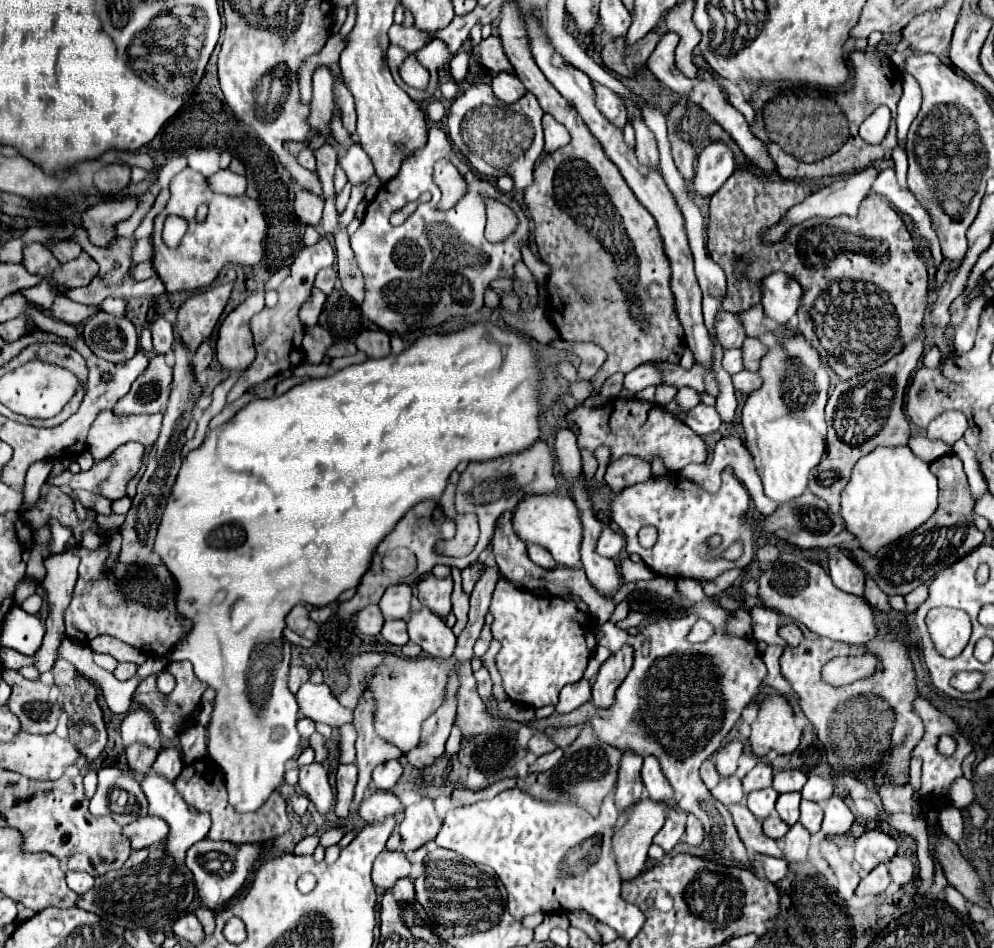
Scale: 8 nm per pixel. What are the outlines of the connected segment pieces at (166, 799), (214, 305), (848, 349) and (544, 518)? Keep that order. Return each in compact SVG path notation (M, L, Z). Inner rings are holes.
M148 772L146 776L142 776L140 780L140 786L148 798L148 804L150 804L150 816L158 816L158 818L164 818L170 826L170 832L166 836L166 852L170 856L176 858L178 864L184 862L184 856L186 856L186 850L190 846L194 846L196 842L204 840L208 830L210 830L210 816L206 812L196 812L192 814L188 804L184 802L184 798L180 796L180 792L174 788L174 782L172 780L164 780L162 776L154 774L154 772Z
M224 282L214 290L202 290L190 296L178 310L178 332L186 348L194 354L196 348L212 334L228 298L232 282Z
M752 166L736 168L734 174L726 180L726 184L714 192L710 198L710 228L708 228L708 240L706 248L710 258L722 266L728 278L728 294L722 302L724 310L728 312L742 312L750 306L760 304L760 282L762 278L770 276L772 272L786 272L790 278L800 280L800 286L804 290L802 304L798 308L798 332L820 352L820 358L842 378L848 380L852 376L858 376L862 372L868 372L870 368L878 368L886 364L890 358L894 358L906 344L910 344L922 328L924 316L926 316L926 304L924 298L928 294L928 272L926 264L920 260L920 256L914 250L914 242L910 232L906 230L906 224L902 222L900 214L890 208L890 202L874 192L870 192L862 204L856 218L850 216L838 216L838 218L810 218L796 226L792 226L780 242L764 242L766 230L770 226L778 224L786 218L788 210L802 202L808 194L814 190L820 190L816 184L802 184L802 182L790 182L790 180L770 180L760 170L754 170ZM734 256L744 256L754 260L750 266L746 280L736 280L734 276Z
M528 496L518 504L518 510L514 510L514 530L522 540L528 544L540 544L544 546L556 560L558 566L566 568L582 568L580 560L580 542L582 542L582 518L578 516L578 506L568 496Z

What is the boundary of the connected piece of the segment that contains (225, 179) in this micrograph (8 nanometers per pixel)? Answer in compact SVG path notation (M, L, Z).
M218 170L208 178L208 184L212 192L220 192L220 194L244 194L246 190L246 178L230 170Z

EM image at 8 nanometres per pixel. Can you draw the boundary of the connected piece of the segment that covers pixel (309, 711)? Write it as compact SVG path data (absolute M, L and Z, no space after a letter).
M304 682L296 694L300 712L312 720L322 720L330 726L342 726L352 722L352 710L338 704L326 684Z

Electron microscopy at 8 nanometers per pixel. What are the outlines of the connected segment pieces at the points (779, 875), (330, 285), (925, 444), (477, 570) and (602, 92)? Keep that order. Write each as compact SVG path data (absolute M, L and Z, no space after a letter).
M756 854L754 858L762 864L762 868L764 868L764 876L766 876L772 884L780 882L780 880L788 874L788 864L786 864L786 860L768 858L768 856L762 856L762 854Z
M324 268L324 270L320 270L320 272L318 272L314 286L316 286L316 288L320 288L324 294L330 294L330 292L334 290L336 276L338 276L338 274L336 274L336 270L334 270L334 268Z
M918 430L918 434L910 436L908 446L910 446L910 450L912 450L918 458L922 458L922 460L928 462L928 464L934 462L936 458L946 456L946 454L952 452L952 446L948 446L948 444L942 442L942 440L930 440L924 430Z
M474 562L472 568L462 570L462 588L464 588L466 594L472 594L474 584L480 580L482 572L484 572L484 564L482 562Z
M592 82L594 90L596 90L596 106L598 110L612 122L616 124L618 128L624 128L624 124L628 122L626 120L626 108L624 108L624 100L612 92L610 88L602 86L600 82Z

